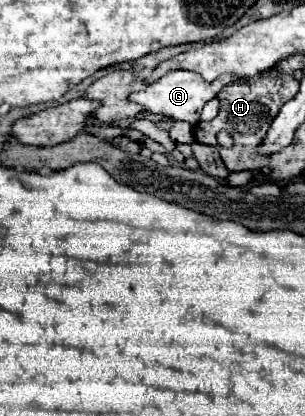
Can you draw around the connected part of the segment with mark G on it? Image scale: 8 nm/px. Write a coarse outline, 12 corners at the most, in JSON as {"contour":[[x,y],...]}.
{"contour":[[168,71],[130,101],[146,113],[196,125],[232,75],[208,83]]}

